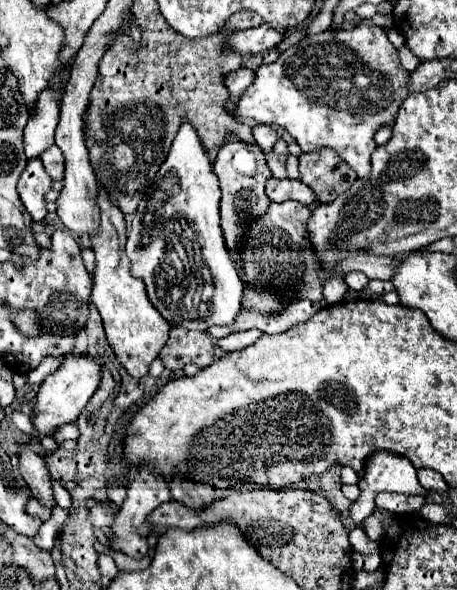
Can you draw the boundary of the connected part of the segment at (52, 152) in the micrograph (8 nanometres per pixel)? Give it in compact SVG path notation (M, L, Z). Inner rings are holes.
M51 146L47 152L43 152L41 162L53 180L63 178L63 152L57 146Z

